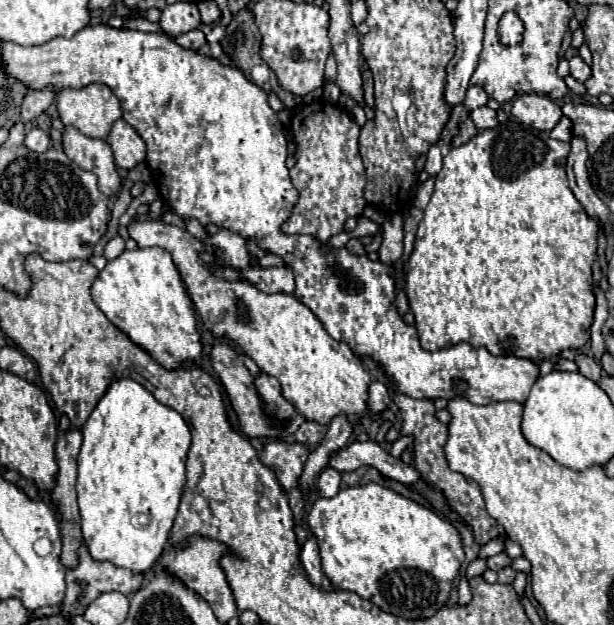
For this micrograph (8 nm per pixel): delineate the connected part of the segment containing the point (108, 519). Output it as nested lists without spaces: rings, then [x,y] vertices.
[[[116,378],[116,380],[110,382],[106,394],[96,404],[96,408],[90,414],[90,418],[86,420],[82,432],[84,432],[84,442],[82,442],[80,456],[78,456],[78,482],[76,482],[76,490],[78,490],[78,506],[80,506],[80,516],[82,516],[80,526],[82,526],[84,542],[86,542],[86,546],[88,546],[88,550],[90,550],[90,554],[92,554],[94,560],[108,560],[108,562],[114,562],[116,566],[130,568],[132,572],[144,572],[144,570],[148,570],[148,568],[154,566],[154,562],[160,558],[162,550],[168,544],[168,534],[170,534],[170,528],[174,524],[174,518],[176,518],[176,512],[178,512],[178,504],[180,504],[180,492],[182,492],[184,480],[186,480],[186,474],[184,474],[186,472],[186,454],[188,454],[190,440],[192,440],[190,426],[186,424],[186,420],[176,410],[160,404],[134,378]]]

